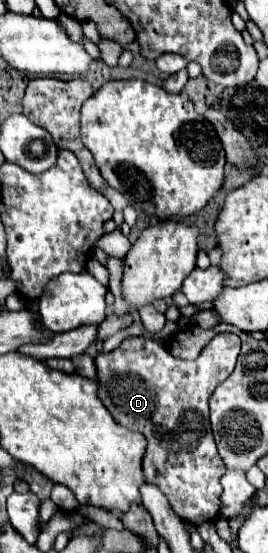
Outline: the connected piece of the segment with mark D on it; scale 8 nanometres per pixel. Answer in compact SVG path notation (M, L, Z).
M219 333L215 335L201 351L201 355L193 361L173 357L159 343L133 337L125 339L115 351L101 353L95 357L97 365L97 383L99 383L99 399L105 403L109 413L127 429L139 431L147 439L147 451L143 457L143 473L149 483L155 483L163 495L167 497L171 509L187 523L203 525L207 521L215 521L221 515L221 475L227 469L223 459L217 453L217 445L213 441L211 423L209 423L209 393L215 391L219 383L223 383L231 371L235 369L237 357L241 351L241 339L235 333Z

